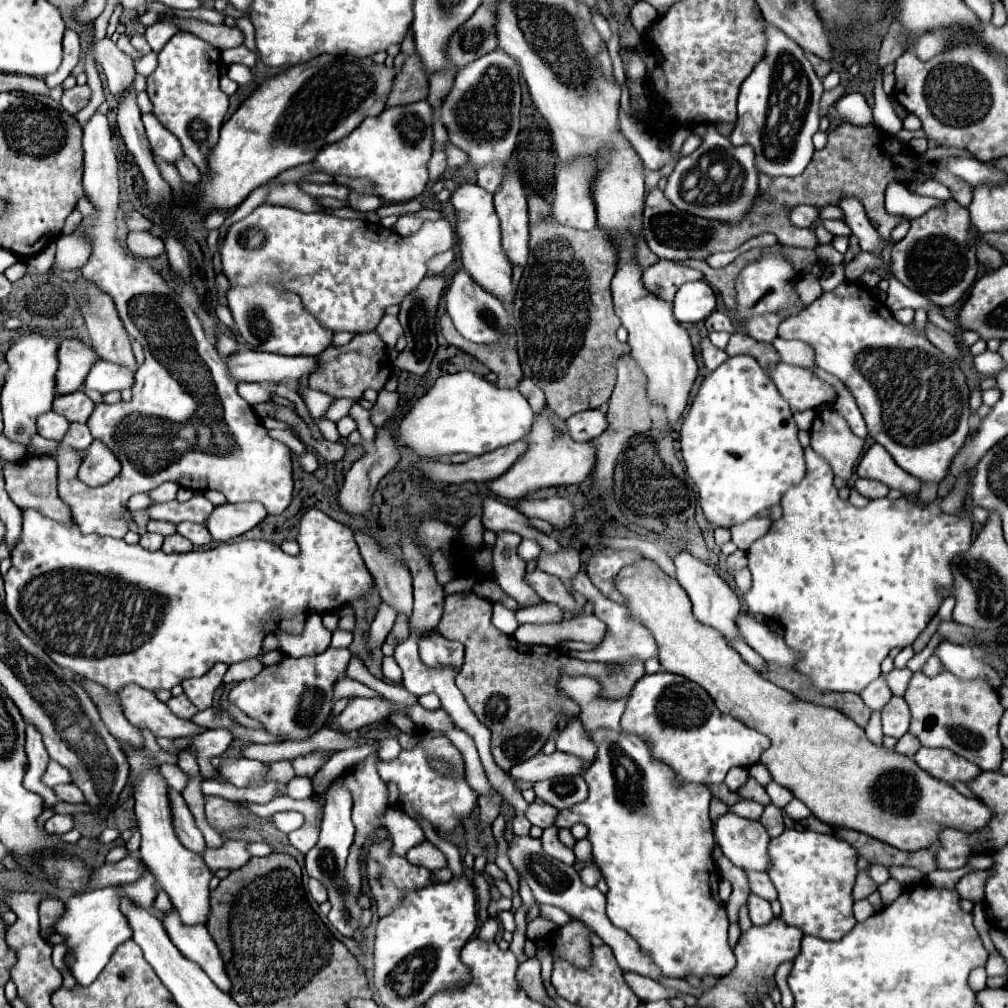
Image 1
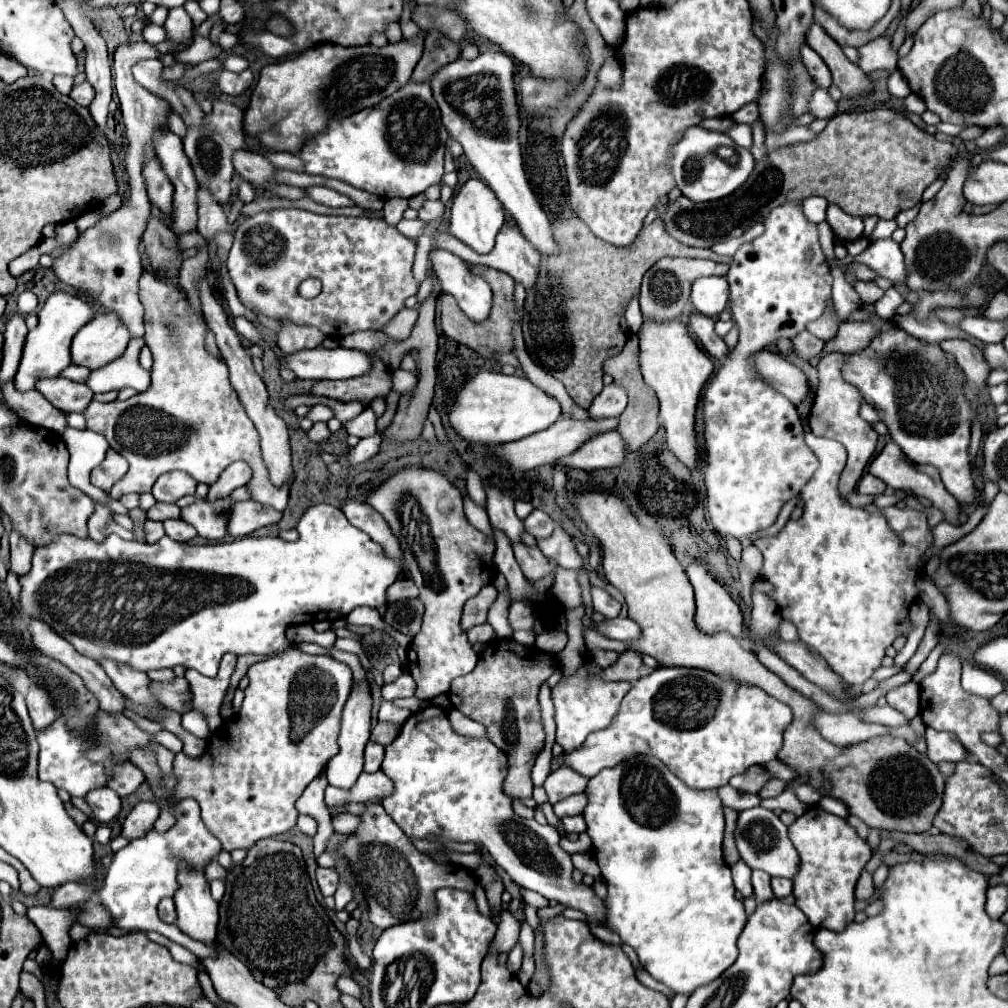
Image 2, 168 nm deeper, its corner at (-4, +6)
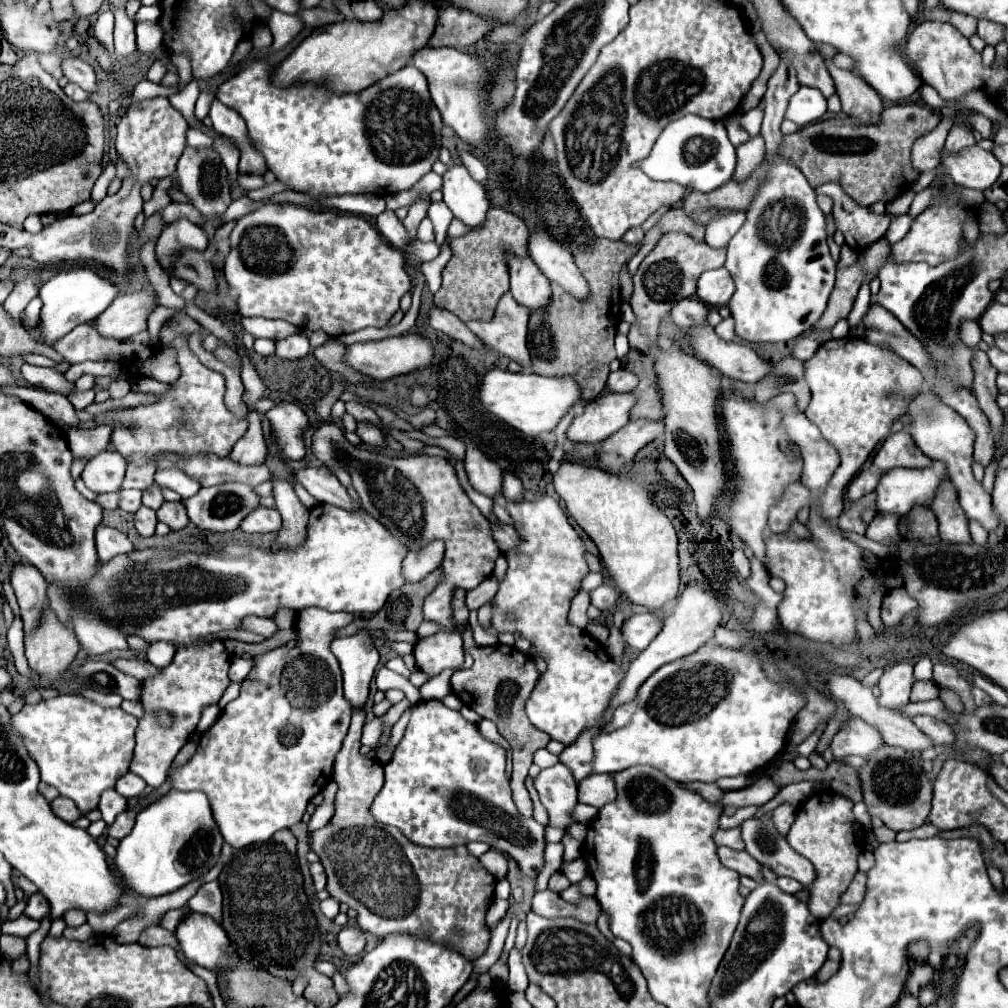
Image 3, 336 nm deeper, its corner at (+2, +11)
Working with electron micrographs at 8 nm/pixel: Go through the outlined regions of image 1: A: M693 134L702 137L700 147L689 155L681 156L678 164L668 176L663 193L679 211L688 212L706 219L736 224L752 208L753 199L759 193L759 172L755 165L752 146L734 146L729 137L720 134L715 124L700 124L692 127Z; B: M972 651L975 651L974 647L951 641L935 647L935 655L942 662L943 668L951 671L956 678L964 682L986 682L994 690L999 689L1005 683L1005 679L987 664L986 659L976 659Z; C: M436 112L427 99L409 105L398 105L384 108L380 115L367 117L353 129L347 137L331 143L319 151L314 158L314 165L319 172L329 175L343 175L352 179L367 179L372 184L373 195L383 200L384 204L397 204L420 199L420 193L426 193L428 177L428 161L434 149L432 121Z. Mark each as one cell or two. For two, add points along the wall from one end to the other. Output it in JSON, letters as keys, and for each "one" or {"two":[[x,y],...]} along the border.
{"A":"one","B":"one","C":"one"}

